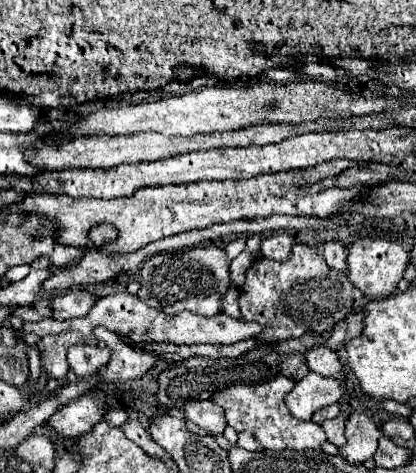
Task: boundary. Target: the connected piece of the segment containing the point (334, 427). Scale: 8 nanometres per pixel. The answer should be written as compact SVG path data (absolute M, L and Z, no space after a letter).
M340 414L332 420L324 420L322 422L322 428L328 436L328 442L336 444L336 446L344 446L346 444L346 438L344 438L344 424L346 424L346 416Z

